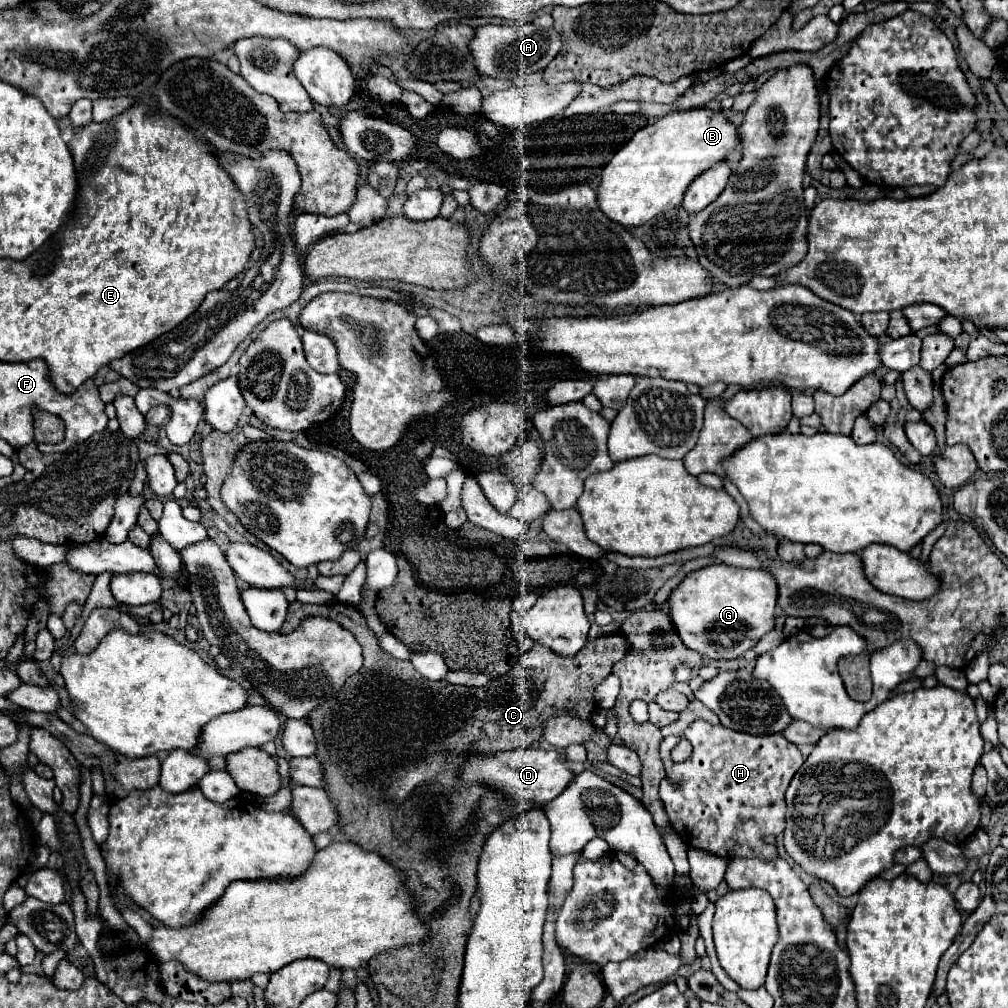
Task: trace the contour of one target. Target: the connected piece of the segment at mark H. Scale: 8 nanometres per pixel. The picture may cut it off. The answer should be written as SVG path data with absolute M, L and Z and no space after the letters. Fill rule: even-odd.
M708 721L690 723L684 737L692 743L692 755L682 763L670 759L672 747L680 741L678 737L664 737L660 743L666 777L658 793L674 831L688 847L704 849L724 859L774 859L776 845L770 849L764 837L780 835L786 827L784 793L804 763L798 747L780 733L750 735L724 725L710 725Z

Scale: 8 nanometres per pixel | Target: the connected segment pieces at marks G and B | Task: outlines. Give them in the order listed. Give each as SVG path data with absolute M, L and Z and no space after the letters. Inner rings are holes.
M726 563L702 567L684 577L672 591L670 619L686 647L708 659L736 659L754 649L760 637L774 631L774 609L778 585L772 573L762 569L740 569Z
M714 109L674 111L652 125L636 131L634 137L610 159L602 171L598 205L604 215L624 227L638 227L682 203L688 185L706 169L726 161L726 155L740 145L738 127Z

